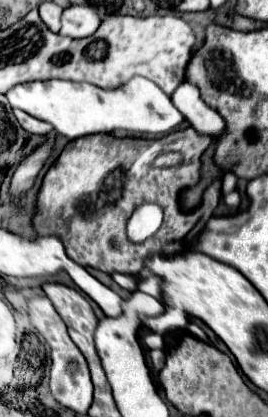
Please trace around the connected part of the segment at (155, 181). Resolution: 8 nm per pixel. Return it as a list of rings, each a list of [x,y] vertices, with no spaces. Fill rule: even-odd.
[[[192,126],[180,130],[182,162],[172,168],[152,168],[138,156],[154,140],[116,138],[110,134],[92,134],[66,144],[58,160],[46,172],[36,196],[34,228],[40,236],[54,234],[64,242],[66,254],[82,264],[102,272],[138,274],[144,268],[144,258],[152,252],[174,254],[176,244],[188,246],[214,214],[220,198],[220,182],[212,182],[198,198],[188,198],[188,192],[200,180],[200,156],[210,146],[212,138],[198,134]],[[142,202],[156,202],[164,210],[164,224],[142,244],[126,238],[126,220]]]

